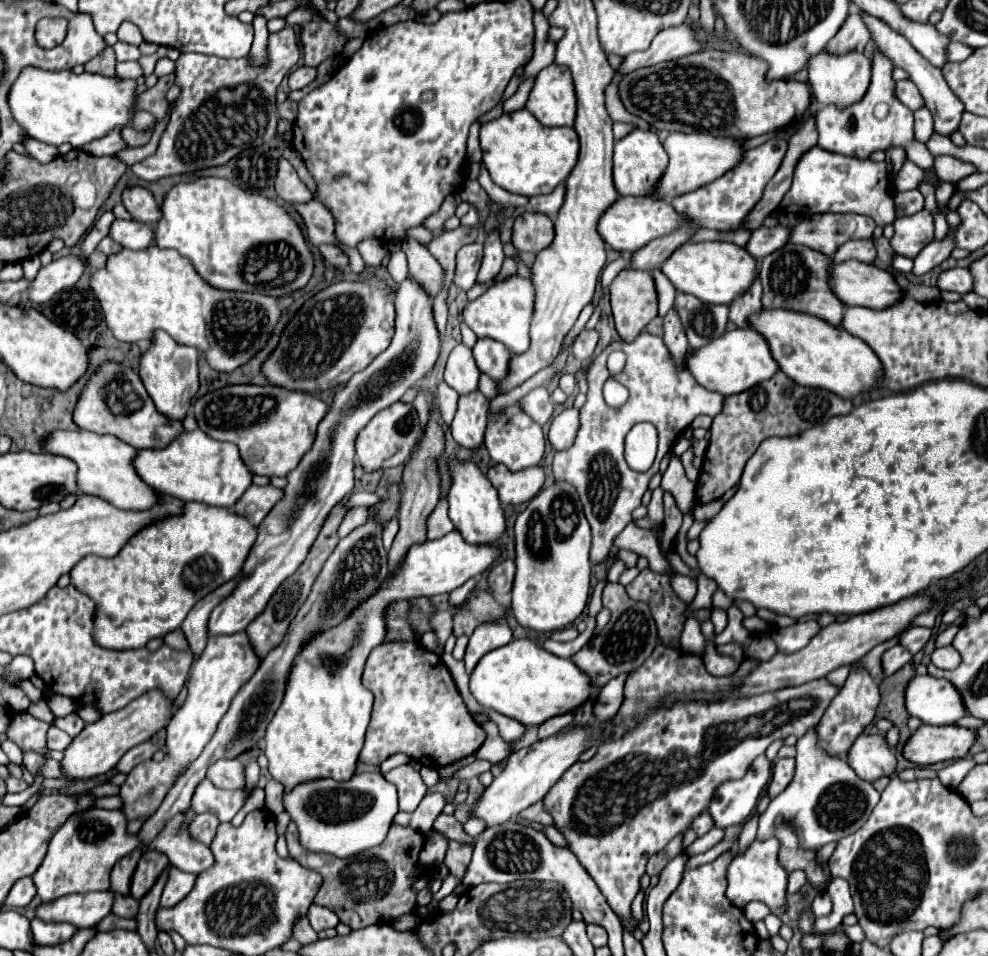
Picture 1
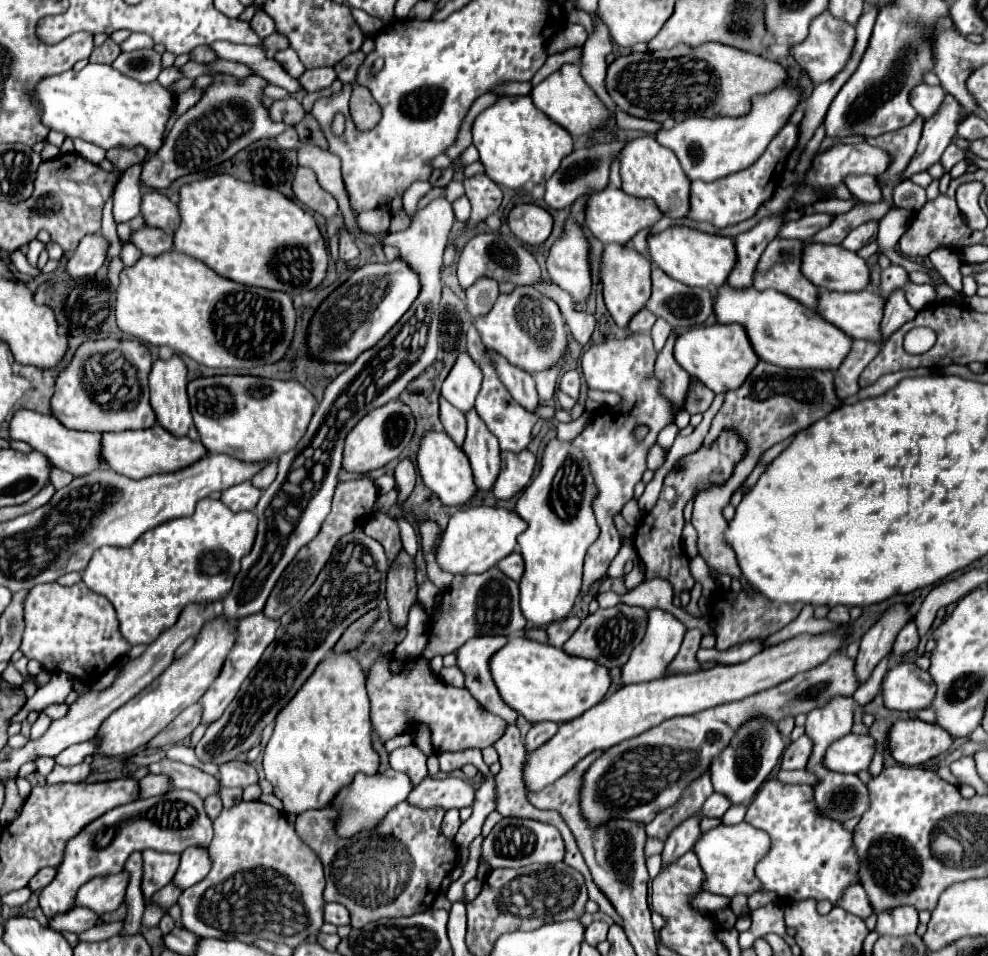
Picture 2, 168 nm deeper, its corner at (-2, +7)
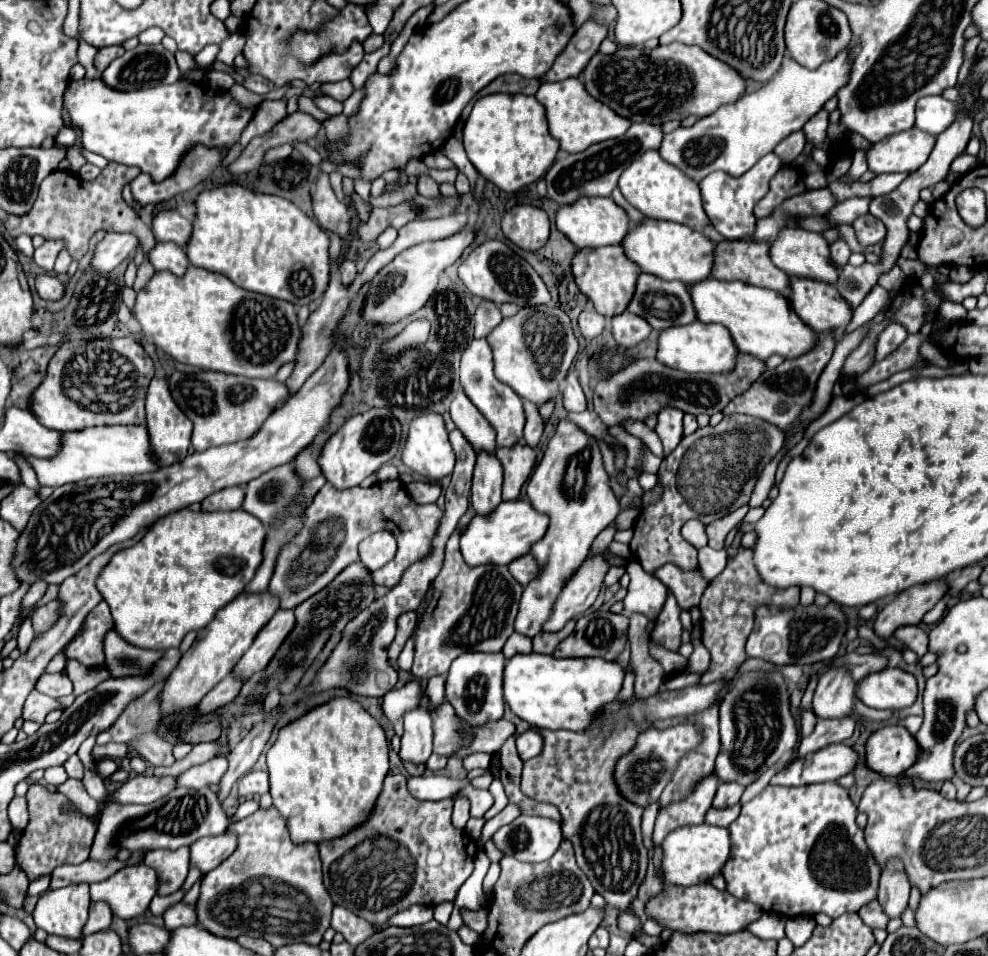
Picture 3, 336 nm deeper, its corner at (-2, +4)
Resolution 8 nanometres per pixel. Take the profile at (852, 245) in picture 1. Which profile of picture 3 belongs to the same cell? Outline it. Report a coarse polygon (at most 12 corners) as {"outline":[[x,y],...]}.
{"outline":[[872,214],[856,218],[862,246],[878,244],[886,236],[884,222]]}

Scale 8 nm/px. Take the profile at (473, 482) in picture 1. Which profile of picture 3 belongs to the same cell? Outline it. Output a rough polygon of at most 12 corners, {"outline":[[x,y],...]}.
{"outline":[[440,414],[416,416],[402,462],[430,482],[454,470]]}

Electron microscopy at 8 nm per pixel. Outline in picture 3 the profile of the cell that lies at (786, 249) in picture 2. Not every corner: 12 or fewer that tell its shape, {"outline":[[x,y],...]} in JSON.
{"outline":[[754,238],[716,244],[712,278],[788,290],[768,244]]}

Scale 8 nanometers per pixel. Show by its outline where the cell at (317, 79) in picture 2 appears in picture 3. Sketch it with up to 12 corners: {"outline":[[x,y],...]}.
{"outline":[[350,80],[320,86],[324,94],[338,102],[352,94]]}

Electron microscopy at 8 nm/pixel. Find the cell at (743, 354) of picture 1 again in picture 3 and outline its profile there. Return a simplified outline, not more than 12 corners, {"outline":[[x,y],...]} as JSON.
{"outline":[[720,324],[660,332],[656,360],[684,372],[734,368],[738,348]]}

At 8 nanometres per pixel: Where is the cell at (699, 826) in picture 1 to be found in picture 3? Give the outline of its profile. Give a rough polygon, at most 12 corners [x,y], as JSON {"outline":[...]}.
{"outline":[[720,782],[712,806],[734,806],[744,788]]}

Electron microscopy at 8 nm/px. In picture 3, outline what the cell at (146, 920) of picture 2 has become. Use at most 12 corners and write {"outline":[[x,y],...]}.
{"outline":[[184,890],[170,896],[156,896],[150,902],[150,912],[164,914],[170,904],[180,902]]}

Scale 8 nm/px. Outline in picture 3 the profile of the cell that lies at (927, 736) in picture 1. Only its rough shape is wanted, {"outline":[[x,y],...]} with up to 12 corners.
{"outline":[[882,726],[866,740],[866,766],[896,778],[918,758],[916,738]]}

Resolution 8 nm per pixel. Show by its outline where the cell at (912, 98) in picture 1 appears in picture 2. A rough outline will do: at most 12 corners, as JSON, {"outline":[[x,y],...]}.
{"outline":[[922,83],[910,93],[920,117],[938,111],[944,89]]}

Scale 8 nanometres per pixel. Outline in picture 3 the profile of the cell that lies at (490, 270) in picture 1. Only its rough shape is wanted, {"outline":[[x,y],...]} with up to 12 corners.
{"outline":[[482,300],[474,314],[474,338],[486,338],[502,320],[494,302]]}

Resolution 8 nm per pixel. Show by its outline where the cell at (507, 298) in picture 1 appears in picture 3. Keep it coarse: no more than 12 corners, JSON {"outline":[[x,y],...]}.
{"outline":[[556,306],[520,308],[486,338],[496,378],[554,400],[578,354]]}

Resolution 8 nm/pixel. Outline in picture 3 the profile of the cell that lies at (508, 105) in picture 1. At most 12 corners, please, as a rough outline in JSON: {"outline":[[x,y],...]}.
{"outline":[[590,18],[540,80],[580,76],[608,26]]}

